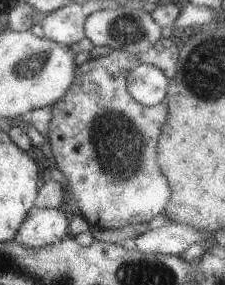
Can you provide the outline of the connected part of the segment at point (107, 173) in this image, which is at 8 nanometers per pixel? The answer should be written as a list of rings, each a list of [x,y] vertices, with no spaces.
[[[161,38],[148,52],[132,54],[128,50],[116,50],[106,56],[91,58],[76,68],[76,82],[68,94],[58,100],[53,107],[49,122],[49,143],[57,168],[68,181],[67,195],[71,195],[80,208],[81,216],[94,230],[116,230],[128,224],[150,222],[162,214],[170,200],[172,192],[162,168],[158,164],[158,140],[162,126],[168,118],[169,106],[165,100],[146,106],[140,104],[129,91],[128,75],[133,68],[142,62],[150,62],[160,68],[170,79],[178,72],[178,46],[172,40]]]

